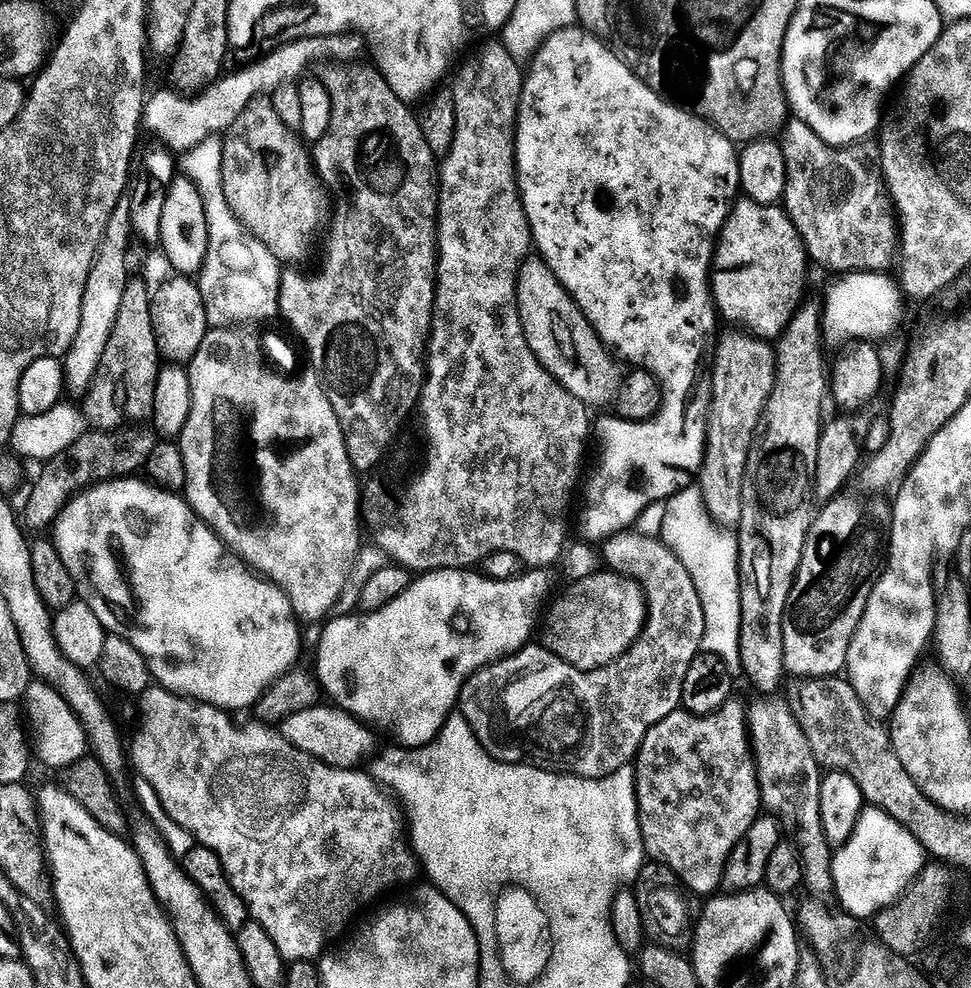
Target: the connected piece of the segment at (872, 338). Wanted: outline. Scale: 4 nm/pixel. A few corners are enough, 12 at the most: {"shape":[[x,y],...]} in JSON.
{"shape":[[887,273],[837,275],[824,312],[803,305],[829,343],[882,342],[906,298]]}

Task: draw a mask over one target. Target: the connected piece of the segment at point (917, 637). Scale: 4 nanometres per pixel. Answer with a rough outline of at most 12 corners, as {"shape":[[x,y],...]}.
{"shape":[[892,566],[872,587],[847,648],[854,702],[887,721],[936,620],[913,616]]}

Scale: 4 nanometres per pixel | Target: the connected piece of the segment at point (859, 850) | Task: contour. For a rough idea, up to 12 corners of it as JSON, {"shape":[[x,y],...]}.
{"shape":[[863,809],[831,857],[837,901],[875,917],[926,863],[918,838]]}

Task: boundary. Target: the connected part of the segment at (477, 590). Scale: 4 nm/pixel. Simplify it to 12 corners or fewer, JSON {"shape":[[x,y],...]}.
{"shape":[[425,572],[329,619],[314,675],[426,746],[520,651],[548,574]]}

